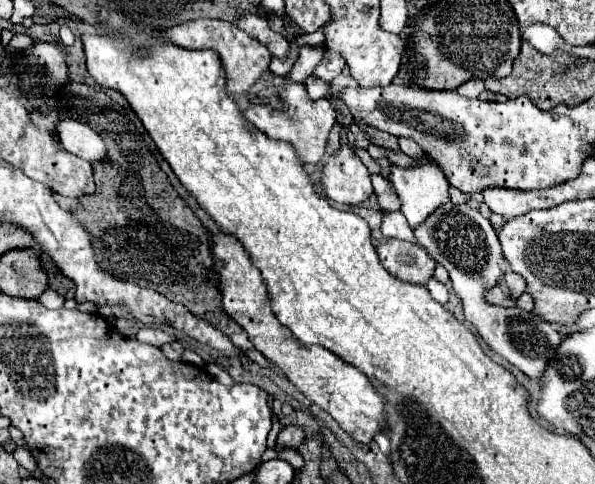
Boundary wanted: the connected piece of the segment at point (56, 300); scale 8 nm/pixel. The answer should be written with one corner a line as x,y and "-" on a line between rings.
46,289
42,295
40,295
40,303
44,307
50,307
50,309
58,309
64,305
64,297
58,295
54,289

